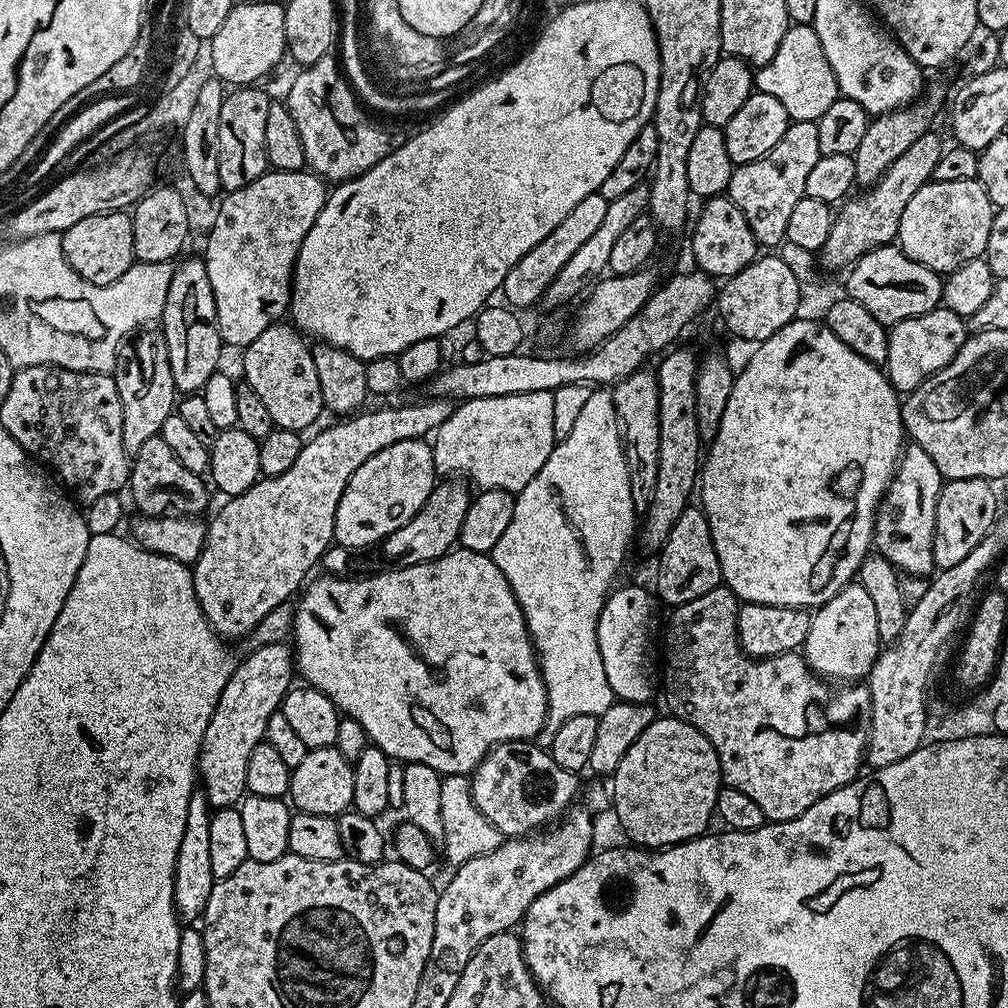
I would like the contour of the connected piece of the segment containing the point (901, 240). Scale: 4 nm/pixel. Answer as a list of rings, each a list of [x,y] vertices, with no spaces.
[[[931,179],[910,198],[898,226],[898,246],[914,262],[941,274],[983,257],[994,209],[980,181],[938,182]]]

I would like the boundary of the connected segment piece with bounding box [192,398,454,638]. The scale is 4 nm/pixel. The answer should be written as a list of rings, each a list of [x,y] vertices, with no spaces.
[[[428,398],[425,404],[404,404],[401,408],[372,408],[361,410],[355,414],[349,415],[347,418],[337,419],[337,424],[332,424],[329,428],[324,428],[311,441],[310,439],[302,446],[302,454],[298,454],[298,459],[294,462],[294,466],[290,466],[290,470],[286,470],[286,474],[278,474],[277,476],[266,476],[256,481],[254,486],[250,486],[250,490],[246,490],[242,494],[225,499],[224,505],[217,510],[206,524],[204,534],[204,549],[200,551],[200,556],[196,559],[192,568],[192,581],[194,582],[194,590],[198,602],[204,611],[204,617],[212,624],[212,629],[221,637],[227,636],[244,636],[256,631],[256,628],[266,618],[266,614],[270,614],[270,610],[274,610],[280,604],[289,603],[293,598],[305,587],[306,581],[309,579],[308,571],[312,567],[321,563],[324,552],[327,548],[332,547],[334,543],[334,522],[336,521],[336,507],[342,498],[342,494],[346,490],[346,486],[350,482],[350,478],[354,474],[354,470],[358,470],[358,466],[362,466],[362,462],[366,462],[366,458],[374,458],[374,454],[378,454],[378,450],[386,450],[386,446],[390,446],[394,442],[406,442],[407,440],[424,440],[428,435],[435,433],[436,429],[442,426],[442,422],[446,422],[446,418],[450,418],[454,404],[448,398]]]

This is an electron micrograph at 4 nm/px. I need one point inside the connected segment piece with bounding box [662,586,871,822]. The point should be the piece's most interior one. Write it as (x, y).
(780, 738)

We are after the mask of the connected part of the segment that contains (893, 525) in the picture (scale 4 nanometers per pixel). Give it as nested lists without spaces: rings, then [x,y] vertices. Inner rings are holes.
[[[909,443],[876,510],[876,529],[872,531],[875,551],[901,573],[928,578],[937,571],[934,530],[941,483],[942,477],[938,466],[934,466],[934,458],[930,458],[922,446]]]

